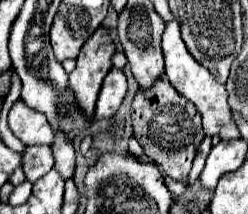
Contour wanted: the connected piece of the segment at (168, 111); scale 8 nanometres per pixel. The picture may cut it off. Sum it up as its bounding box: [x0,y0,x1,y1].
[132,78,204,182]

